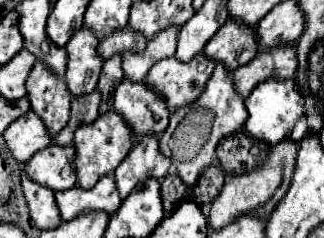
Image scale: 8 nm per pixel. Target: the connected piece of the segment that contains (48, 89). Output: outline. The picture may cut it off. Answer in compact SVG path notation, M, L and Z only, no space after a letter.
M37 60L27 78L27 96L33 112L43 118L51 136L55 136L69 120L71 92L65 78L57 76Z

